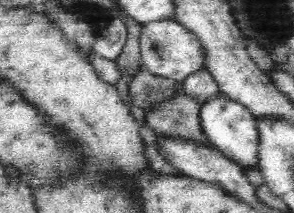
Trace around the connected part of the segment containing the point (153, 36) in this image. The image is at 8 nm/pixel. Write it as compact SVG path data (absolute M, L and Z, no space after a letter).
M164 19L143 24L139 46L141 48L143 66L152 75L158 75L164 77L164 79L174 79L178 84L186 80L188 75L206 69L206 55L203 52L199 38L185 26L174 20Z

